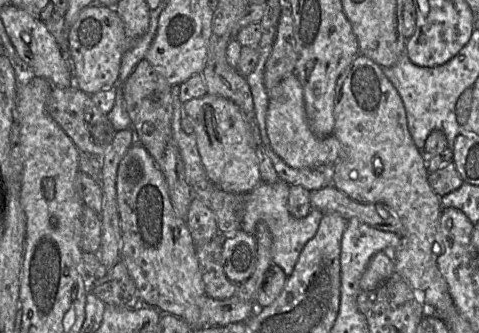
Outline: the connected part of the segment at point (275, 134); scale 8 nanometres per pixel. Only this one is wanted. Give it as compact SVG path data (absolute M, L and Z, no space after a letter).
M295 73L286 76L268 91L266 130L274 152L293 168L331 168L341 158L341 145L333 134L319 138L310 130L305 114L303 88Z

